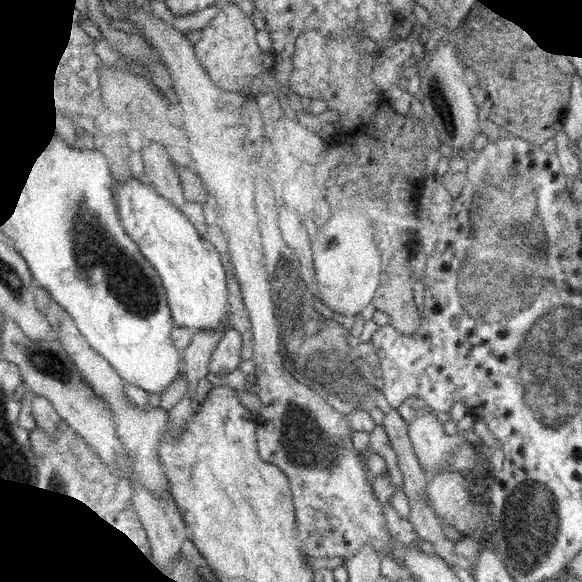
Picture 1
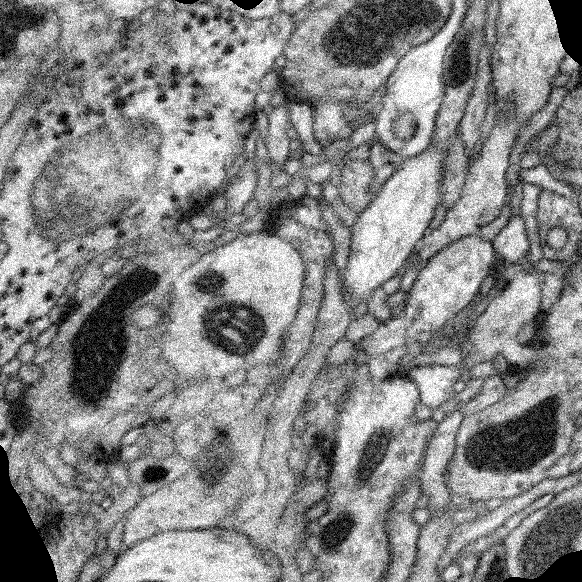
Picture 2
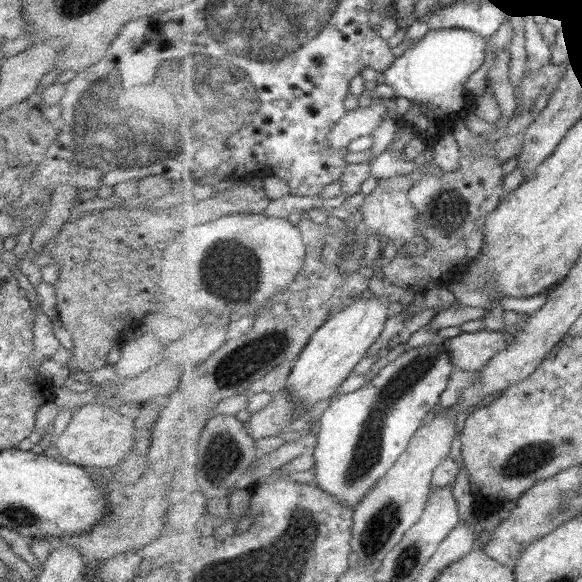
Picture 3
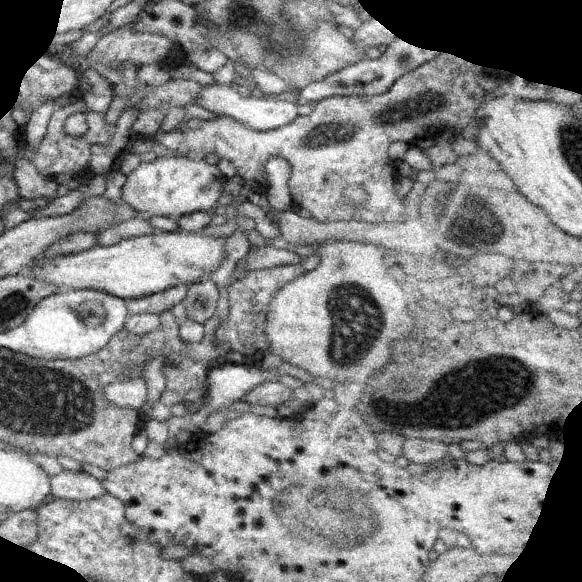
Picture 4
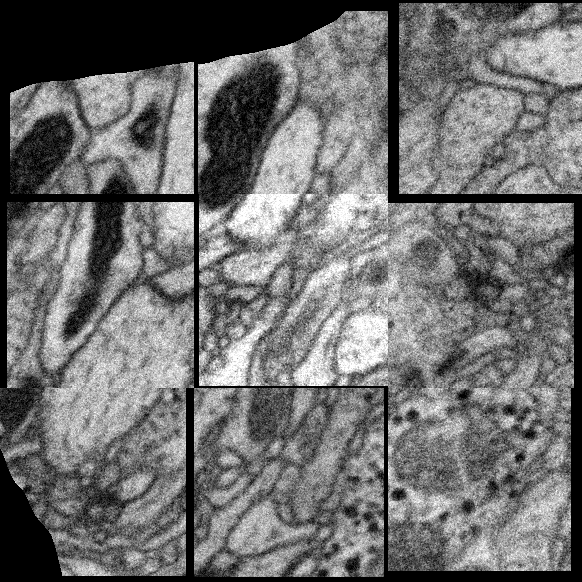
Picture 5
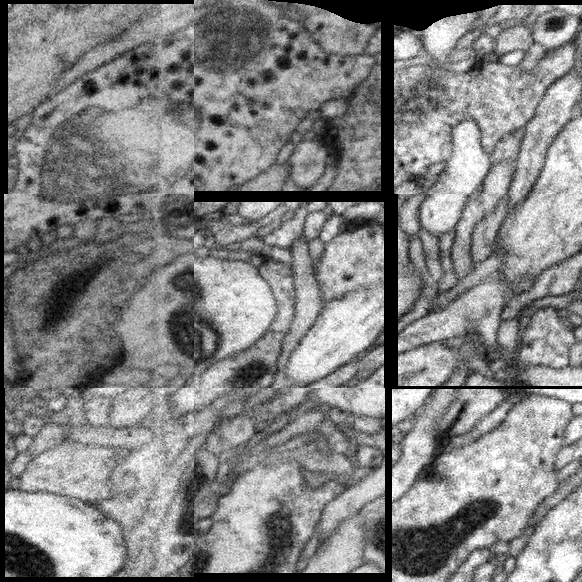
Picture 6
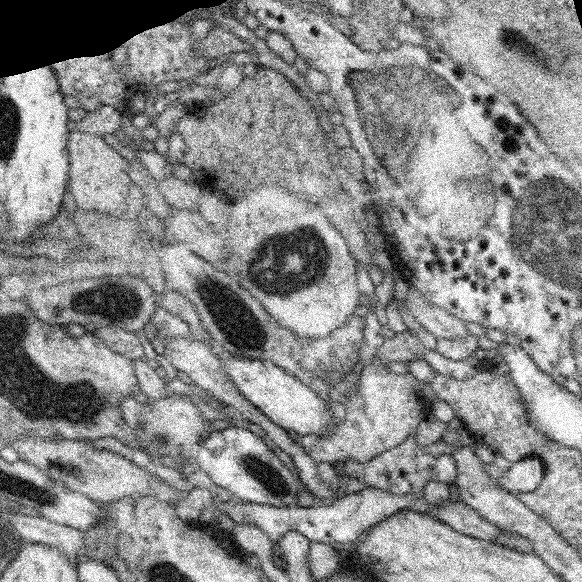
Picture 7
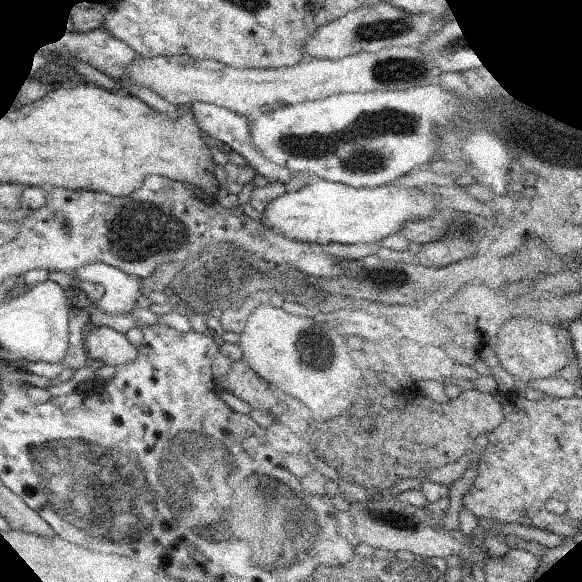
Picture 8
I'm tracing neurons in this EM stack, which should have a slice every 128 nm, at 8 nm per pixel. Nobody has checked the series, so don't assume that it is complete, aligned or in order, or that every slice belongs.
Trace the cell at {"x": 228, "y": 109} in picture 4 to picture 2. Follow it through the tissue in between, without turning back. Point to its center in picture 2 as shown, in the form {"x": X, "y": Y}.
{"x": 435, "y": 383}

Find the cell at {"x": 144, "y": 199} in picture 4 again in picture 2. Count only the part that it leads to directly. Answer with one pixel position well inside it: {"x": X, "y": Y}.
{"x": 448, "y": 285}

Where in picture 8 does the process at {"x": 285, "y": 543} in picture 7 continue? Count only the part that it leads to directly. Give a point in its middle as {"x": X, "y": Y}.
{"x": 226, "y": 125}

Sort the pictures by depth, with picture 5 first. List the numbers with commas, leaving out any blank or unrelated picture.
5, 1, 8, 3, 7, 6, 2, 4

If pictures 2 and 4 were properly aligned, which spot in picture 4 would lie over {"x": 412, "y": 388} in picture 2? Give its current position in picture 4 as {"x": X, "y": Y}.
{"x": 286, "y": 136}

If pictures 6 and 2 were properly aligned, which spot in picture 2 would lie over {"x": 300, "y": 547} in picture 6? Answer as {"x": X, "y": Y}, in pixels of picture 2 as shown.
{"x": 419, "y": 493}

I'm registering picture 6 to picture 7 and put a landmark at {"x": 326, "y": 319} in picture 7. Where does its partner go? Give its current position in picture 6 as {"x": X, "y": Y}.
{"x": 256, "y": 295}

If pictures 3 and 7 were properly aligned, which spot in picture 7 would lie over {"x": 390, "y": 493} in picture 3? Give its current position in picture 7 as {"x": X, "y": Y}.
{"x": 122, "y": 473}

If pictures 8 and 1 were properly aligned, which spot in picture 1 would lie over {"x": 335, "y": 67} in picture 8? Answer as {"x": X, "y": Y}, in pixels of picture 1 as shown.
{"x": 74, "y": 363}

